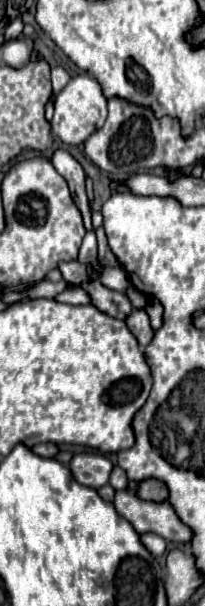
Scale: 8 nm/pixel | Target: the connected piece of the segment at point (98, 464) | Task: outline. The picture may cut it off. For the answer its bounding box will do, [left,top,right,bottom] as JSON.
[68,453,112,489]

